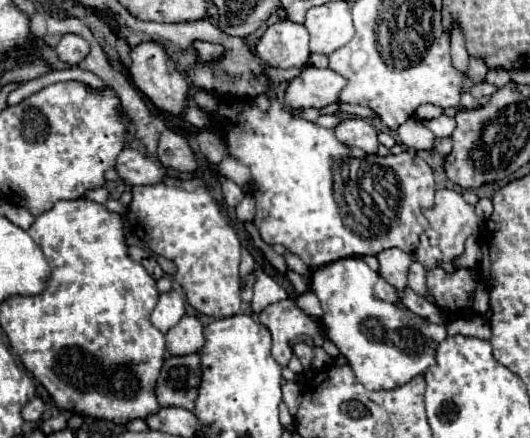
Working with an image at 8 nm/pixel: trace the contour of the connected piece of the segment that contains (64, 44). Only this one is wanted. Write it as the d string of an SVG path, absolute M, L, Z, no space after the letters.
M68 34L60 40L60 44L56 46L56 54L62 62L70 64L70 66L76 66L80 60L86 58L86 54L90 52L88 48L88 42L76 34Z

